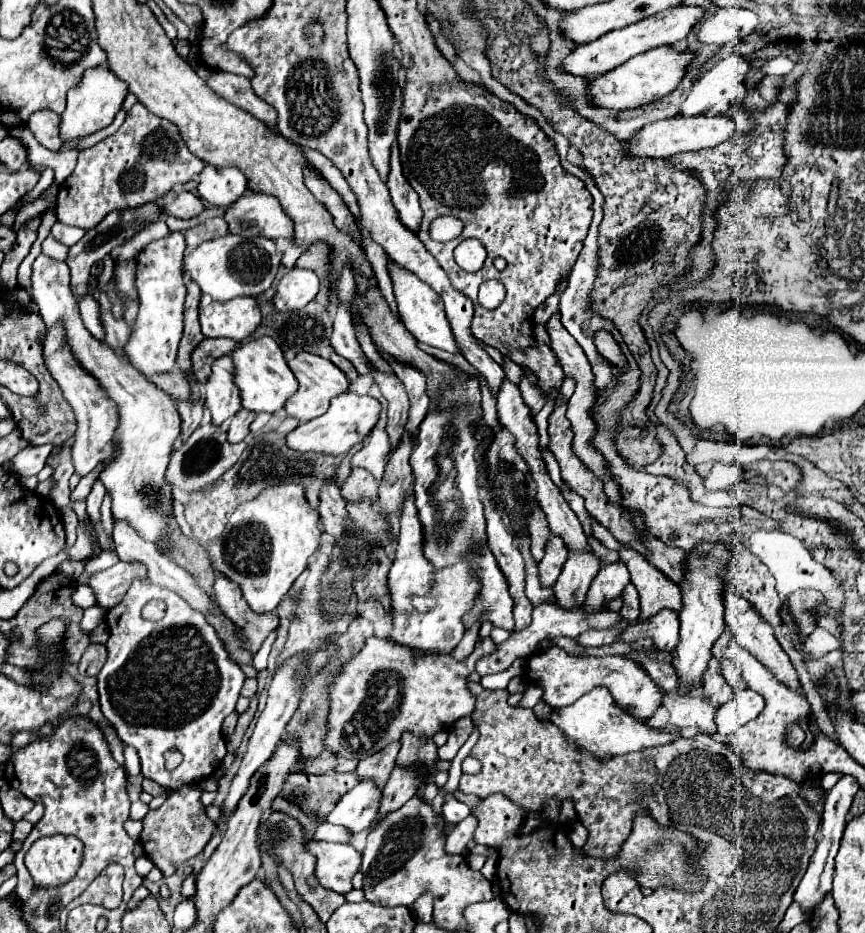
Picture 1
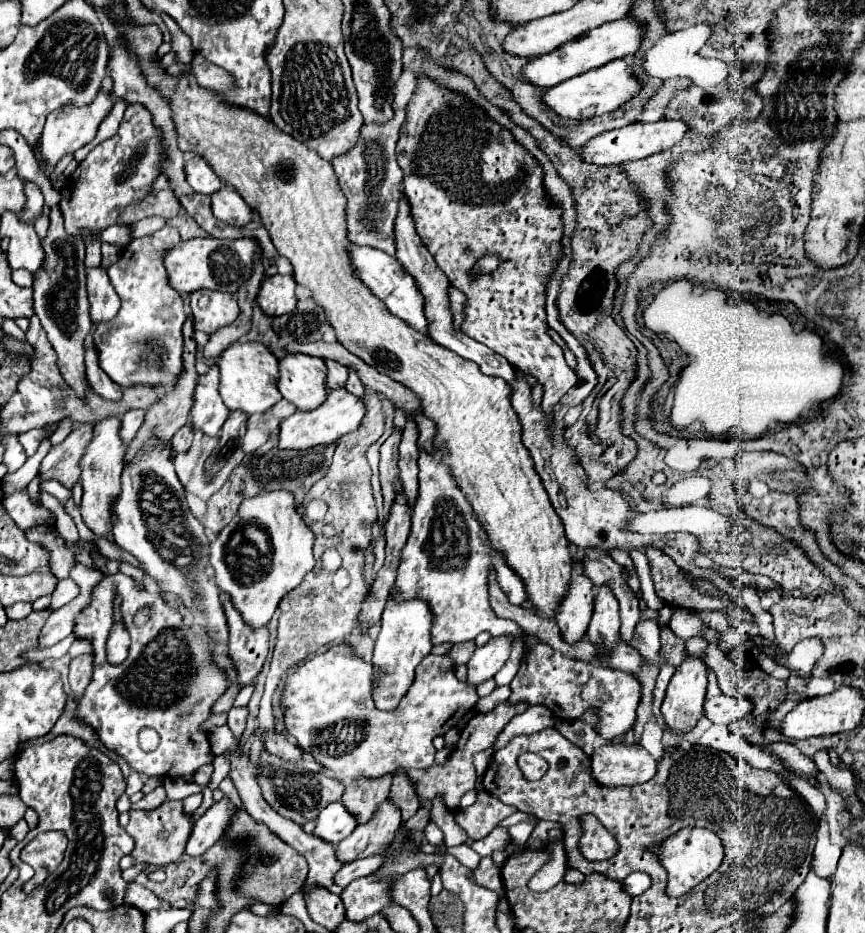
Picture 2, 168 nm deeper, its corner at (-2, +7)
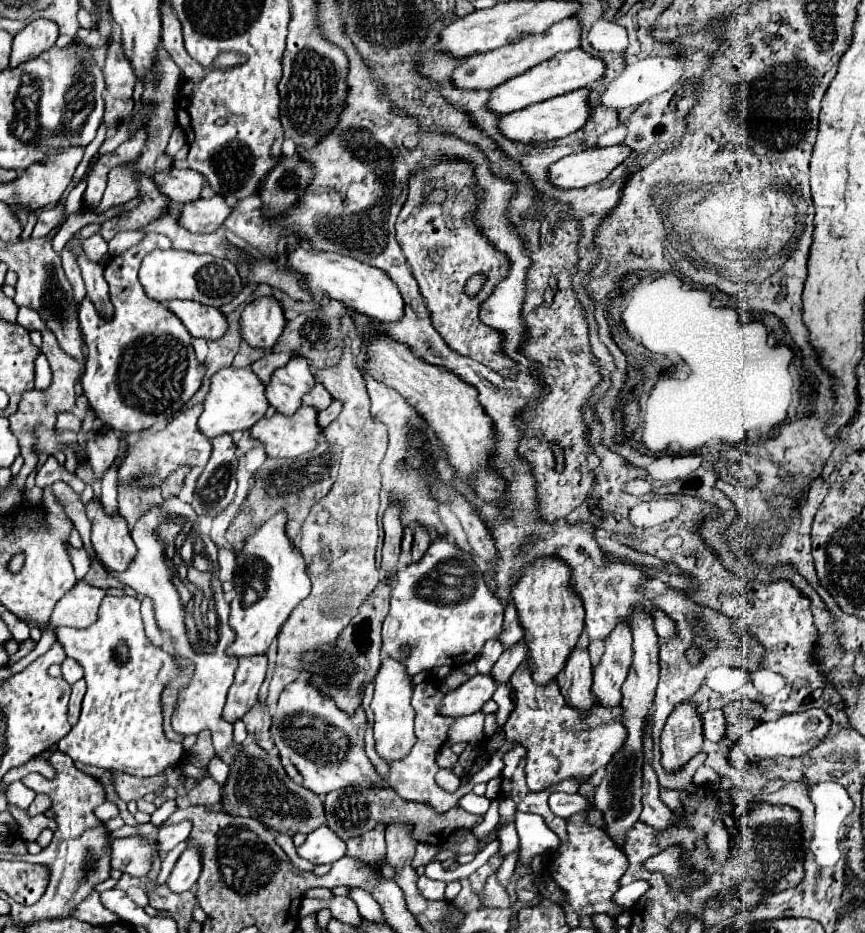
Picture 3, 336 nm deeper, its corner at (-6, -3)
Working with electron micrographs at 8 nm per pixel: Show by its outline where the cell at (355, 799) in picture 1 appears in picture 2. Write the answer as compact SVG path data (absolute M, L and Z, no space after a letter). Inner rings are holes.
M331 803L317 815L313 835L317 835L319 839L325 839L327 843L337 845L341 839L349 837L355 827L357 827L357 821L343 807L343 803Z

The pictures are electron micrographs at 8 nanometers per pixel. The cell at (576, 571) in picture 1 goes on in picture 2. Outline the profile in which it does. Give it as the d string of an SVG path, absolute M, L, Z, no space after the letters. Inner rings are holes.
M573 575L569 593L557 607L555 621L565 643L577 643L585 637L593 615L593 583L585 575Z

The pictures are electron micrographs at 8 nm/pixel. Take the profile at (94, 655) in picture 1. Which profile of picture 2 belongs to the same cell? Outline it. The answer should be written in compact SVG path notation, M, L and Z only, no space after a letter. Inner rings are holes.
M81 655L81 657L71 661L71 665L69 665L69 685L71 685L75 699L83 695L85 687L91 681L91 673L93 673L91 655Z

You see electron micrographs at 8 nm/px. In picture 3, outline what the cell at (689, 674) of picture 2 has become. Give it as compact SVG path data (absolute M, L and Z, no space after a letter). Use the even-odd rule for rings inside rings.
M693 701L679 703L669 715L661 735L661 763L667 771L685 765L703 745L703 721Z

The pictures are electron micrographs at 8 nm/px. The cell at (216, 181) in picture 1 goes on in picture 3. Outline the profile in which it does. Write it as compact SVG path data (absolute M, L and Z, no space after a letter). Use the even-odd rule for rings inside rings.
M173 167L159 171L153 179L159 183L161 191L179 205L201 199L201 189L205 185L205 177L189 167Z

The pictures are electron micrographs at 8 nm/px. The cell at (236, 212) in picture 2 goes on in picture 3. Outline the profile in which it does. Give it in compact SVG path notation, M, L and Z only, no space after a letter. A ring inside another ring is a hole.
M215 195L211 199L199 199L183 205L179 211L179 221L191 233L213 233L225 223L229 213L231 207L225 197Z

